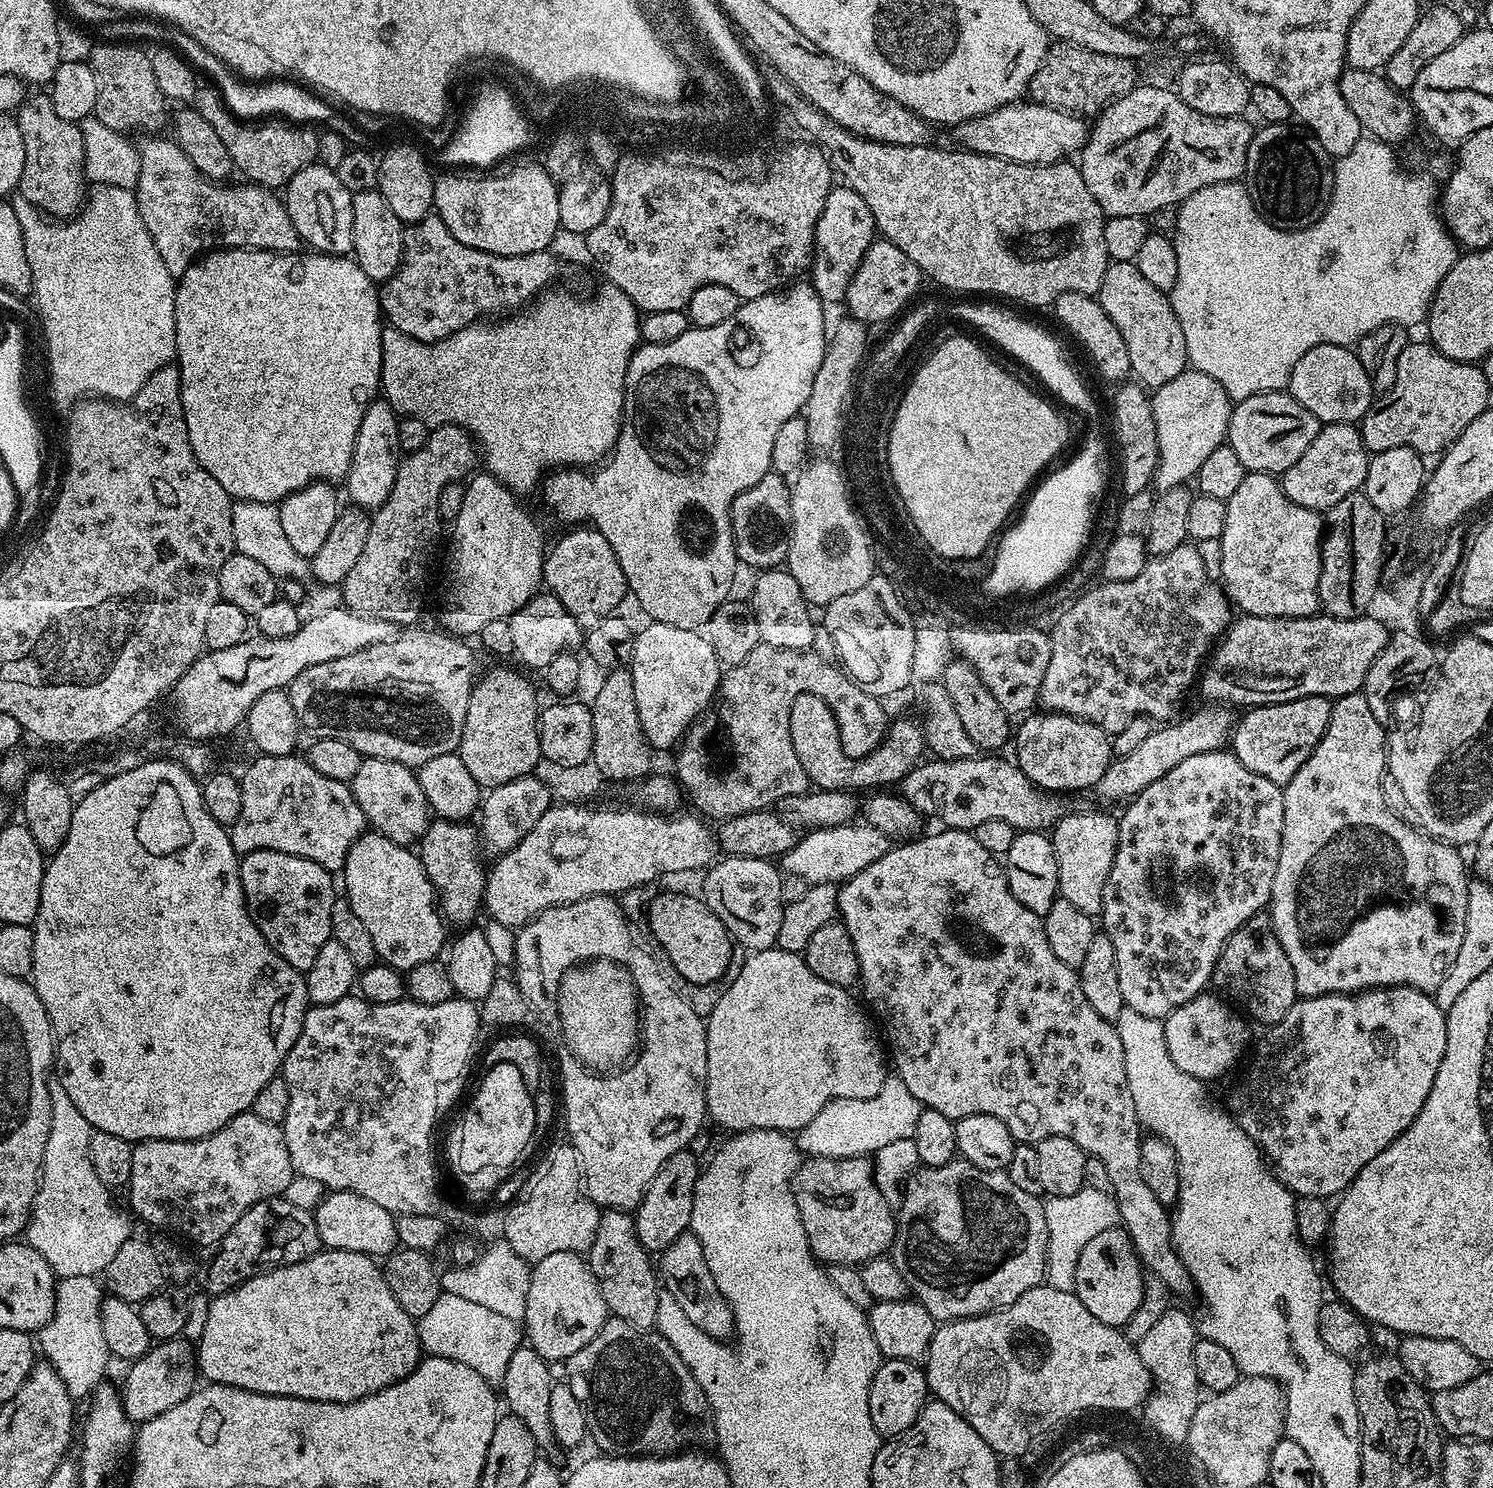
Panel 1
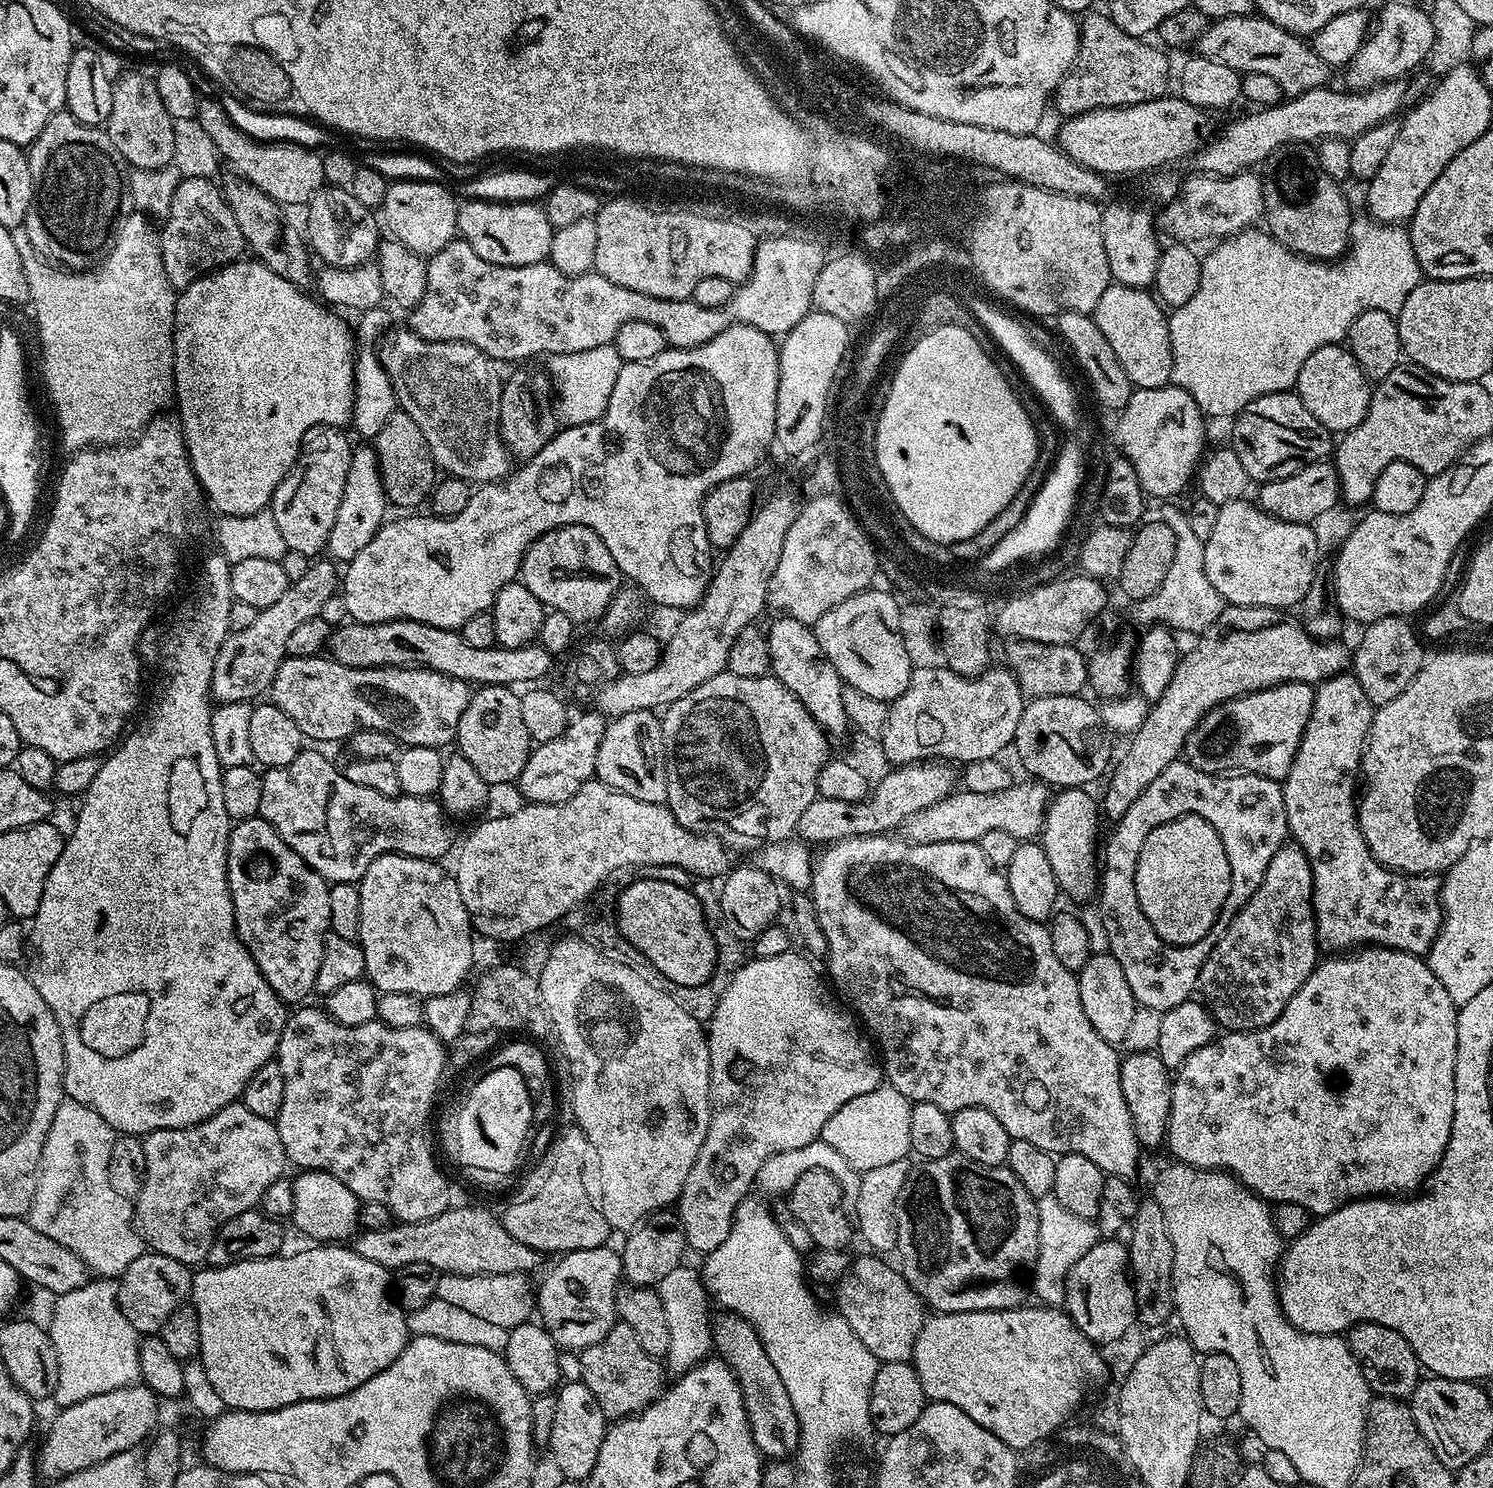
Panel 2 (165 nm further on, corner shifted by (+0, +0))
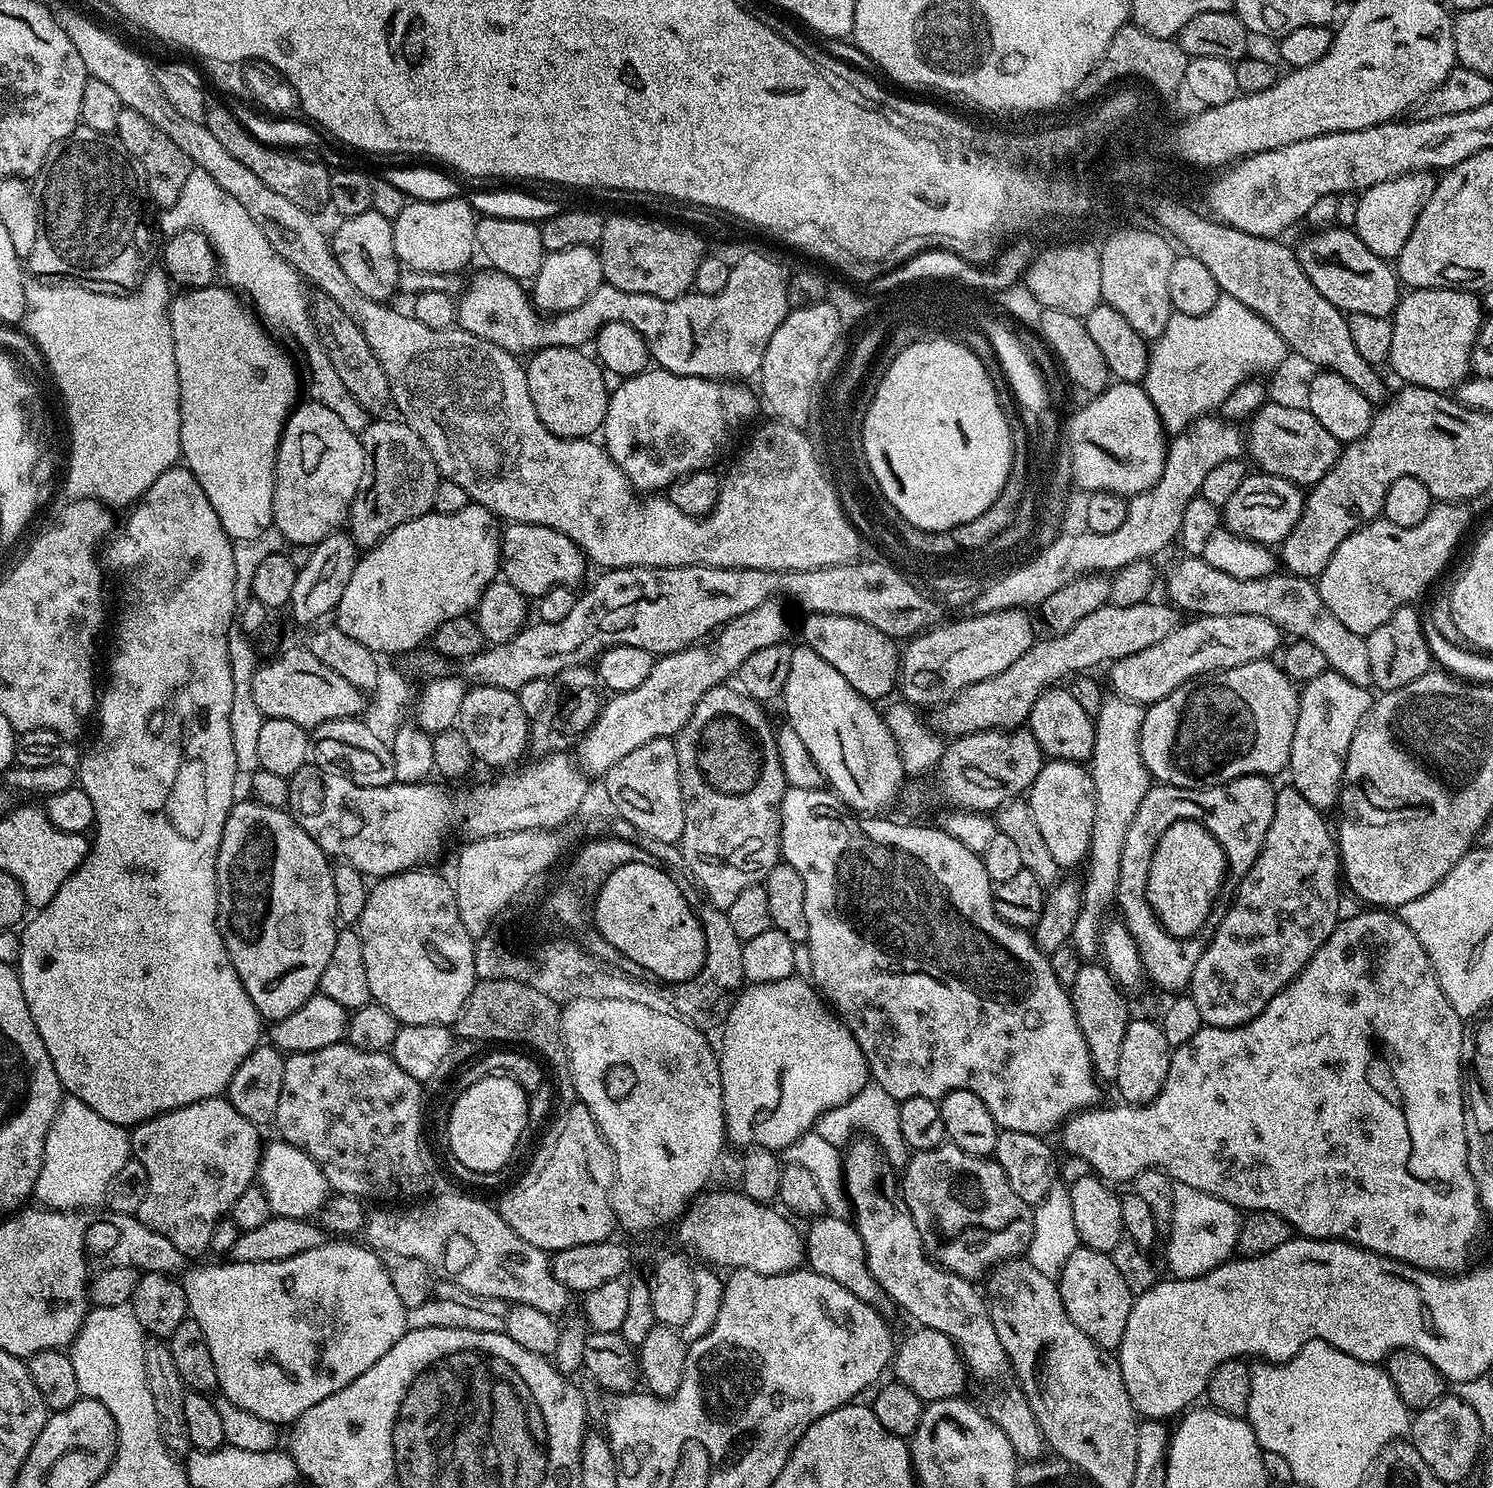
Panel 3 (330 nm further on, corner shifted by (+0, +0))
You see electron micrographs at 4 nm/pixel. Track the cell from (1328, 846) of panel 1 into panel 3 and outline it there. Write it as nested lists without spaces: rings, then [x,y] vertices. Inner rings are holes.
[[[1331,670],[1318,674],[1318,678],[1314,678],[1299,689],[1298,726],[1294,726],[1294,746],[1290,746],[1287,771],[1292,772],[1291,787],[1299,790],[1302,796],[1318,809],[1329,810],[1328,808],[1337,807],[1340,785],[1344,782],[1344,767],[1350,742],[1374,703],[1374,696],[1368,691],[1365,685],[1350,682],[1350,678],[1342,678],[1342,674]]]

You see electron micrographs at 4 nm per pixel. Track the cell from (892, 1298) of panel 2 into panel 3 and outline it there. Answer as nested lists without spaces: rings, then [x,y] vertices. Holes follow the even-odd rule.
[[[829,1214],[813,1219],[806,1228],[804,1236],[804,1254],[806,1264],[811,1271],[822,1274],[826,1278],[834,1278],[838,1286],[846,1286],[850,1294],[854,1294],[862,1302],[873,1306],[885,1299],[883,1290],[878,1286],[874,1274],[870,1274],[866,1262],[866,1250],[862,1246],[862,1238],[858,1234],[855,1223],[851,1219],[843,1220]]]

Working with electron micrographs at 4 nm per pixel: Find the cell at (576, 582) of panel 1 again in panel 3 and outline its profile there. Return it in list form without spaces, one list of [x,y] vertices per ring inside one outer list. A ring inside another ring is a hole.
[[[509,523],[500,538],[500,572],[514,590],[539,598],[559,584],[576,586],[584,576],[586,557],[566,534],[537,524]]]

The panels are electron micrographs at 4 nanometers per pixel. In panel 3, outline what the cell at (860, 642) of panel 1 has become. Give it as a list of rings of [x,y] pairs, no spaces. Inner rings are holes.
[[[808,614],[803,618],[803,643],[826,658],[826,662],[830,662],[830,666],[834,666],[834,670],[838,670],[838,674],[842,674],[842,678],[846,678],[846,682],[858,690],[858,694],[870,701],[880,702],[891,688],[893,691],[897,687],[900,657],[897,641],[893,637],[882,634],[882,630],[874,630],[870,622],[849,616]]]

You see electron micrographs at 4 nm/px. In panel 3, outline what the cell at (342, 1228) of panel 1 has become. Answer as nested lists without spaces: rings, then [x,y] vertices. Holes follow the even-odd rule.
[[[273,1139],[272,1145],[265,1147],[260,1154],[258,1187],[266,1194],[273,1213],[277,1216],[306,1220],[315,1217],[330,1197],[330,1189],[322,1170],[302,1150],[284,1140]]]

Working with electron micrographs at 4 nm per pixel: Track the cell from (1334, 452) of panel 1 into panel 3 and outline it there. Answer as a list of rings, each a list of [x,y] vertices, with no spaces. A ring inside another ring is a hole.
[[[1256,470],[1245,478],[1242,486],[1238,486],[1237,493],[1230,498],[1230,502],[1224,505],[1222,524],[1234,534],[1246,537],[1247,540],[1279,546],[1288,537],[1290,530],[1294,530],[1298,518],[1302,518],[1305,499],[1306,492],[1301,485]]]

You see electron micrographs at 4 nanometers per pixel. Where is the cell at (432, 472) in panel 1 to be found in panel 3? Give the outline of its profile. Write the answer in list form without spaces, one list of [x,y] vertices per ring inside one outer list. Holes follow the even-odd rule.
[[[541,348],[529,359],[532,361],[527,361],[530,398],[550,434],[582,440],[595,437],[603,429],[610,390],[604,381],[604,369],[588,356],[580,348]]]

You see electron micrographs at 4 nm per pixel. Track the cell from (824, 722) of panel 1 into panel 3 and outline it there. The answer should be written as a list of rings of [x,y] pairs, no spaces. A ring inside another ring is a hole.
[[[1109,602],[1094,610],[1094,614],[1086,614],[1086,618],[1081,618],[1071,630],[1048,638],[1052,640],[1037,639],[1026,650],[1026,654],[1014,662],[1014,666],[1002,670],[1002,674],[994,678],[966,686],[947,704],[939,705],[931,713],[931,727],[944,738],[1021,727],[1027,721],[1034,702],[1038,702],[1043,692],[1059,685],[1063,676],[1084,674],[1092,670],[1088,668],[1096,668],[1104,663],[1107,665],[1130,654],[1138,654],[1138,650],[1146,650],[1146,646],[1162,642],[1166,634],[1180,627],[1181,613],[1171,603],[1152,603],[1118,606]]]

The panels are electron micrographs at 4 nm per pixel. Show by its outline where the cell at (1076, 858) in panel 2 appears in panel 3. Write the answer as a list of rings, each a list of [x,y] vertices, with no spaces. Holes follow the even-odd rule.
[[[1049,759],[1026,793],[1039,833],[1061,870],[1083,865],[1091,846],[1095,818],[1095,786],[1091,771],[1075,760]]]

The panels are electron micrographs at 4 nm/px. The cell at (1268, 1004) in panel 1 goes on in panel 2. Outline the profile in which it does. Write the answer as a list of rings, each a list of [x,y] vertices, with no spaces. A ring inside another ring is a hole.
[[[1285,842],[1278,850],[1278,854],[1274,854],[1274,858],[1270,858],[1270,866],[1266,866],[1266,878],[1262,878],[1262,886],[1258,886],[1258,890],[1254,890],[1254,894],[1248,899],[1246,906],[1242,906],[1240,913],[1228,924],[1228,929],[1220,933],[1214,950],[1210,950],[1210,954],[1200,971],[1199,995],[1202,997],[1208,1011],[1211,1012],[1213,1020],[1221,1029],[1230,1032],[1253,1032],[1259,1028],[1265,1028],[1270,1026],[1270,1022],[1274,1022],[1280,1017],[1282,1010],[1286,1010],[1286,1002],[1290,1002],[1290,998],[1294,998],[1294,994],[1298,994],[1298,990],[1306,982],[1306,978],[1310,978],[1310,974],[1316,969],[1318,963],[1316,952],[1318,953],[1318,945],[1316,942],[1316,916],[1312,912],[1312,871],[1310,870],[1310,862],[1306,858],[1306,854],[1295,842]]]

